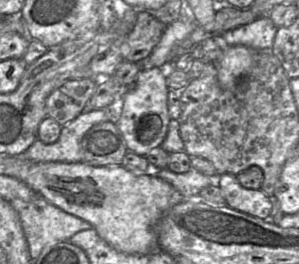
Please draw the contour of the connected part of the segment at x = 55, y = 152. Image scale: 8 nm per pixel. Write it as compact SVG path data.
M119 95L110 105L102 109L81 112L75 119L61 127L58 140L45 144L38 138L17 157L33 162L77 163L82 160L81 143L85 134L96 124L111 122L116 124L124 103L124 95Z

